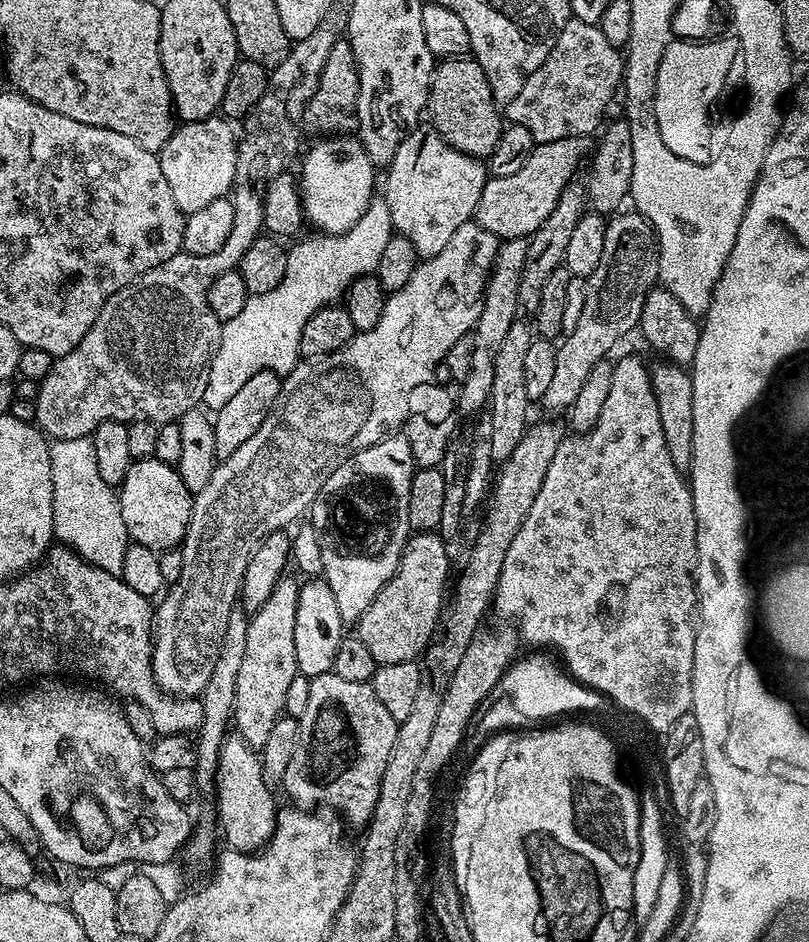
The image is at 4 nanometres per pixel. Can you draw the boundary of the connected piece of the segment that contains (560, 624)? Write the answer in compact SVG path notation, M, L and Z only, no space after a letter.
M624 356L612 365L614 379L610 382L610 398L598 414L598 422L587 434L565 435L563 442L554 450L554 459L542 478L542 490L526 514L526 522L514 534L510 550L506 550L506 562L502 562L502 574L498 578L494 597L494 612L504 620L516 623L519 639L533 644L536 650L551 650L562 661L569 676L578 683L601 692L636 717L653 733L671 732L678 718L692 711L692 671L694 670L694 642L698 623L698 601L696 598L696 515L692 505L692 489L685 473L670 462L670 450L666 450L666 438L662 435L662 418L658 414L658 398L654 396L652 373L649 365L636 356Z

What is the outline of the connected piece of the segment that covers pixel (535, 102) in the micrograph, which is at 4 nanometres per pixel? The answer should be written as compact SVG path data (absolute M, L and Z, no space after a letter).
M575 18L568 20L562 34L558 34L558 42L554 42L554 50L546 54L546 62L542 62L542 66L538 66L538 70L526 78L526 86L522 86L514 102L506 106L507 119L518 126L526 126L537 144L558 142L562 138L591 137L591 132L595 133L605 123L606 104L617 88L621 87L624 61L621 49L610 46L606 34L602 34L599 26Z

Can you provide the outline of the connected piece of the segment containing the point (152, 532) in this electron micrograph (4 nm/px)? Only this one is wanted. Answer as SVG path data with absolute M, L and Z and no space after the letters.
M155 458L135 461L124 481L118 485L118 495L122 506L122 522L126 522L131 543L146 546L158 554L183 544L194 494L185 486L184 479L173 465Z

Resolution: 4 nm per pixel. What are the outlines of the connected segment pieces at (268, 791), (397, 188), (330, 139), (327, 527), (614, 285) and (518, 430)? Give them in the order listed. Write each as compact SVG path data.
M228 734L218 758L216 771L216 816L219 831L229 849L233 852L259 852L267 844L276 829L278 803L273 789L262 782L262 762L257 749L251 748L243 738Z
M417 126L406 134L406 138L402 138L398 150L394 150L394 158L386 165L386 172L388 177L385 180L383 177L382 195L390 210L393 229L410 240L420 258L438 254L458 231L458 226L469 223L475 217L478 198L482 198L484 184L490 179L483 159L454 150L454 146L447 144L438 130L431 126Z
M332 134L317 140L320 141L308 153L303 153L304 165L298 171L298 187L304 215L307 223L313 224L321 233L348 232L350 226L354 226L358 218L362 218L366 206L373 198L372 187L375 184L377 187L378 184L377 169L360 145L359 139L351 135Z
M393 434L342 462L342 466L338 466L338 470L334 470L330 478L326 478L322 490L314 498L310 522L314 526L314 534L318 534L318 550L322 550L322 579L334 593L338 614L342 614L342 622L346 626L359 625L362 614L370 610L370 602L378 598L382 586L386 586L386 582L390 582L390 578L398 570L398 562L408 545L410 535L408 511L413 471L410 442L403 434Z
M624 210L613 215L606 223L606 246L602 246L602 262L598 262L598 270L586 278L586 302L582 302L578 326L574 326L574 330L570 330L559 341L554 382L550 382L546 390L543 407L561 410L571 408L590 370L605 360L608 351L631 328L633 331L639 325L642 302L646 302L646 294L657 287L659 279L660 246L652 223L635 210Z
M518 318L498 350L498 359L494 361L494 386L490 386L490 407L486 415L490 418L490 454L493 461L503 462L514 454L514 446L522 442L526 435L530 421L528 421L528 407L530 401L526 394L526 353L530 350L530 342L534 339L534 328L524 318Z

